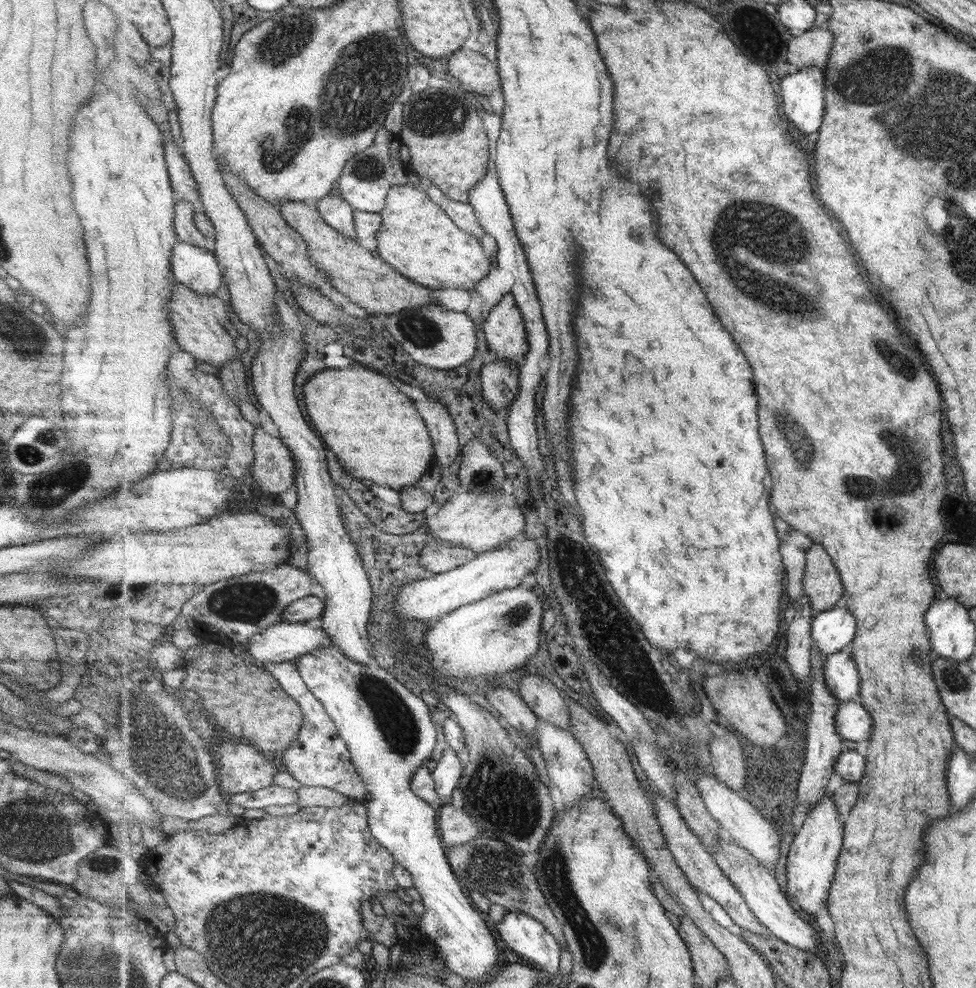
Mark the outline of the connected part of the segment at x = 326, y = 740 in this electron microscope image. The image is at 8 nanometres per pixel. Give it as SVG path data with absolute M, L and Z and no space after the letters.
M295 661L264 663L264 668L272 672L280 681L289 696L299 703L304 712L304 722L297 742L283 754L283 768L302 786L319 786L329 788L347 795L352 800L369 798L370 791L363 778L359 776L355 764L351 760L348 744L339 736L333 717L327 712L325 705L317 698L316 693L308 687Z

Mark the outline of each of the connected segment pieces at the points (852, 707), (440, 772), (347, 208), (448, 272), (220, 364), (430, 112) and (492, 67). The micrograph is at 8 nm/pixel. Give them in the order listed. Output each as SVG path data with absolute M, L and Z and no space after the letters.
M850 700L838 706L835 717L838 734L855 743L869 741L873 736L873 717L862 703Z
M447 748L437 768L432 770L434 780L437 782L437 794L445 802L449 801L453 790L460 786L464 774L464 760L464 755Z
M331 193L324 199L314 203L314 205L320 210L321 216L324 217L329 226L349 238L358 238L356 221L354 220L355 208L339 193L337 195Z
M398 184L388 194L385 208L382 210L382 227L377 233L377 254L385 263L391 264L393 269L405 274L412 282L423 284L429 289L445 290L459 288L459 290L475 290L477 282L481 282L493 268L487 249L476 236L469 236L468 232L457 228L457 224L449 218L449 214L435 204L426 191L419 190L411 184Z
M176 283L173 287L173 298L170 307L173 332L181 350L192 354L200 362L206 362L221 370L240 354L235 346L235 340L225 330L231 323L228 315L228 304L214 295L199 295L187 286Z
M427 88L423 92L419 89L404 103L405 116L400 139L408 147L410 153L410 170L428 178L432 184L436 184L449 198L459 202L468 203L470 190L474 189L486 175L491 160L491 140L487 138L487 130L483 126L481 116L477 110L465 100L465 94L461 90L437 90Z
M461 48L445 61L449 72L455 76L455 84L461 84L464 90L478 94L497 95L501 91L498 64L493 64L475 50Z

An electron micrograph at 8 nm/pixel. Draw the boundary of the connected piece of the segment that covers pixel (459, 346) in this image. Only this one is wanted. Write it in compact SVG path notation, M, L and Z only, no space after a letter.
M429 304L390 314L388 320L387 331L417 362L434 369L454 369L473 364L471 358L477 352L477 324L465 312Z

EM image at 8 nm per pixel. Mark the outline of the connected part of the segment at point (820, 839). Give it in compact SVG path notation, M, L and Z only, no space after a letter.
M831 793L821 798L821 803L807 814L789 850L787 862L788 893L794 896L800 910L815 919L821 906L827 907L832 890L838 858L844 843L845 821L840 819L837 803Z

